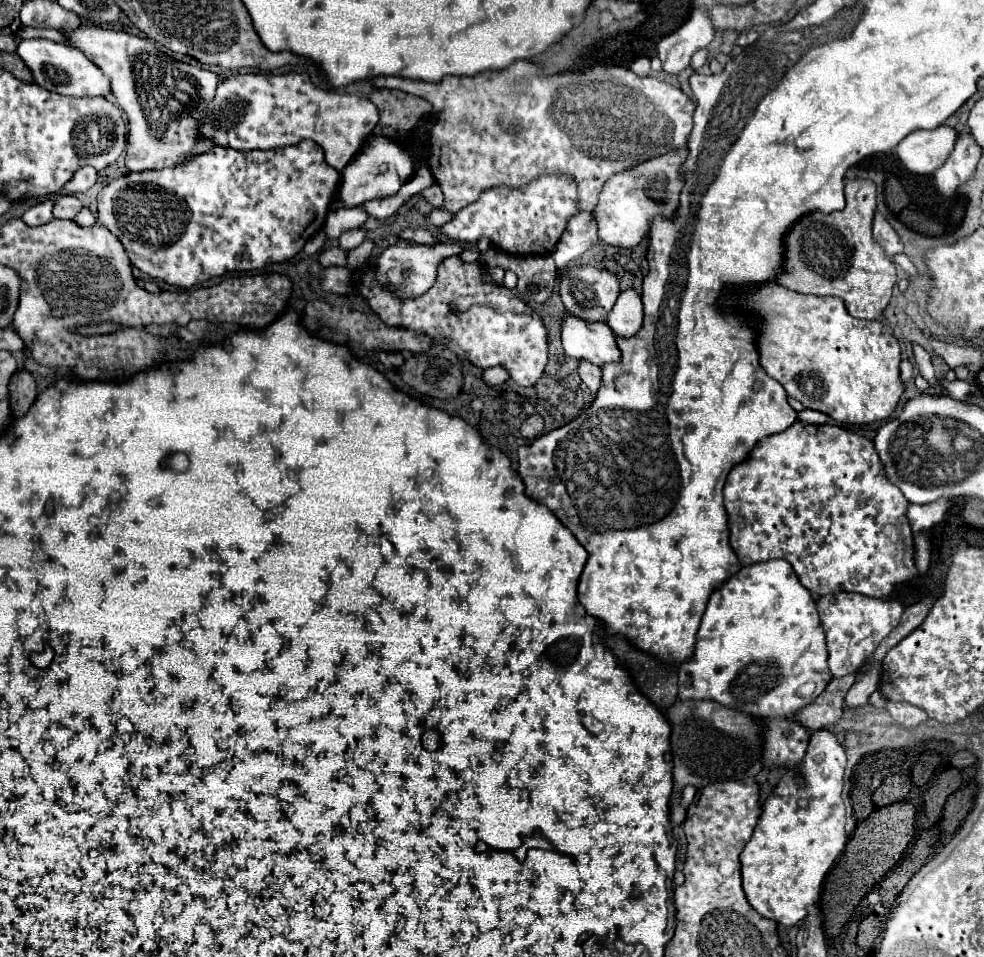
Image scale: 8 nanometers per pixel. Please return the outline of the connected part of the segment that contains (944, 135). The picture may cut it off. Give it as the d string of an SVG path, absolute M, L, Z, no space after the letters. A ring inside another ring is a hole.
M940 125L932 131L914 131L898 143L898 157L910 173L932 175L952 153L956 131Z

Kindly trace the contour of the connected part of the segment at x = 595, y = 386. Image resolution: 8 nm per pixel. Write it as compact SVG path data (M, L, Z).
M580 361L578 365L578 375L582 379L582 383L586 383L586 387L596 393L600 389L600 381L602 381L602 369L596 367L590 361Z

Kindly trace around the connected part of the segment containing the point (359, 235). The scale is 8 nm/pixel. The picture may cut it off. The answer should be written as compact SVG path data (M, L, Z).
M360 227L360 229L350 229L350 231L344 231L340 235L340 247L346 249L346 251L352 251L354 247L358 247L362 241L366 239L366 229Z

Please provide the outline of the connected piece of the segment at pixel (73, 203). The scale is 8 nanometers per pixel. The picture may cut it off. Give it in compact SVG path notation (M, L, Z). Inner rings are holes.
M64 195L54 201L52 213L54 213L54 217L60 217L60 219L74 219L80 209L82 209L80 199L76 199L72 195Z

